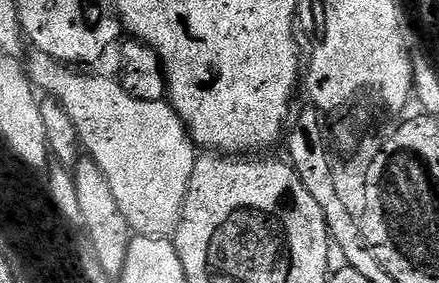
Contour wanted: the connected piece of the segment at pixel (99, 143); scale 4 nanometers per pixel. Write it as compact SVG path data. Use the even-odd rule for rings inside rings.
M37 49L27 54L26 68L33 86L40 91L45 89L44 93L55 98L73 120L83 152L98 163L102 175L106 175L106 183L110 183L110 191L114 199L118 199L118 207L122 207L122 215L126 215L133 234L157 239L175 234L182 220L190 175L194 175L198 146L174 107L167 100L134 99L115 76L99 77L92 73L96 71L77 71Z

